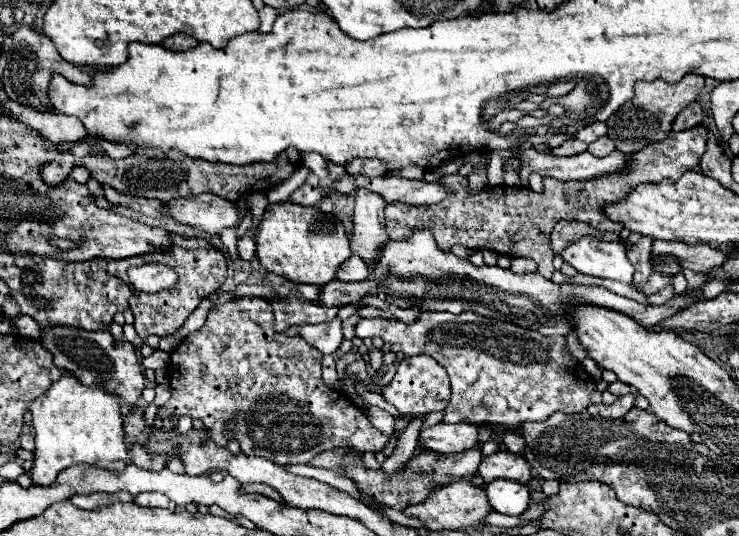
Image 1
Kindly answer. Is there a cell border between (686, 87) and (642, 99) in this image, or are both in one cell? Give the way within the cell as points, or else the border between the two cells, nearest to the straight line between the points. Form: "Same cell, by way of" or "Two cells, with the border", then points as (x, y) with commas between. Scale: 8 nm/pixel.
Same cell, by way of (671, 100)

